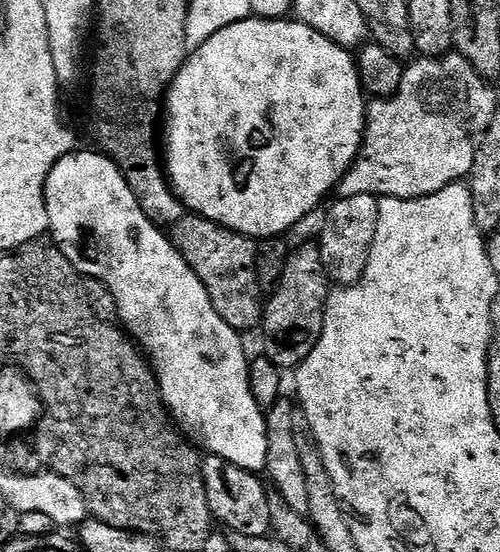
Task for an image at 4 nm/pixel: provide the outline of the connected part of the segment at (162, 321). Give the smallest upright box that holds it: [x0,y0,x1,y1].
[45,150,267,474]

